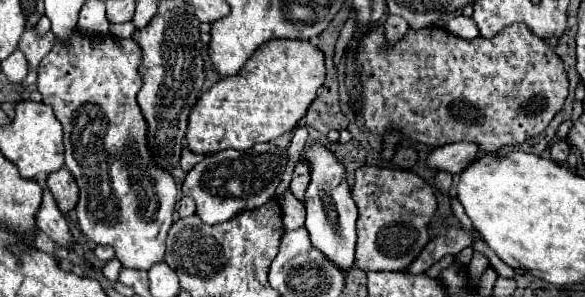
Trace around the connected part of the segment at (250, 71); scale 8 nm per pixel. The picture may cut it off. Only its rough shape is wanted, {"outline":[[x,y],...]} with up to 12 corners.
{"outline":[[265,43],[197,101],[195,153],[295,129],[323,81],[319,47]]}

